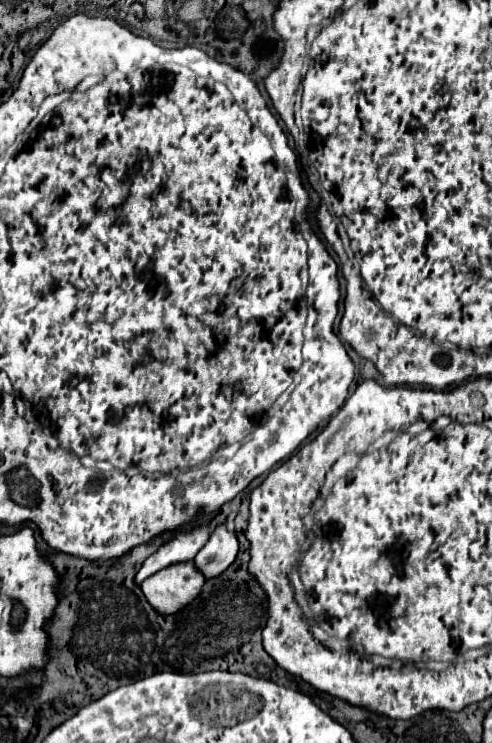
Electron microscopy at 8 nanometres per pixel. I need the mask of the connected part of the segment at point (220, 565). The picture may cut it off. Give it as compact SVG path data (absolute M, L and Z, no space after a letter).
M225 523L217 525L205 543L205 547L197 553L195 565L201 569L201 573L211 579L221 575L237 557L239 551L239 541L237 541L237 531L229 529Z

